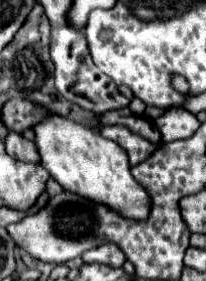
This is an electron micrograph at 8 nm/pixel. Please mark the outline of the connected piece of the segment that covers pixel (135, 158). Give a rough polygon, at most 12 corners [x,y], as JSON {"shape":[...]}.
{"shape":[[101,126],[99,134],[117,142],[129,164],[147,160],[159,144],[125,126]]}

